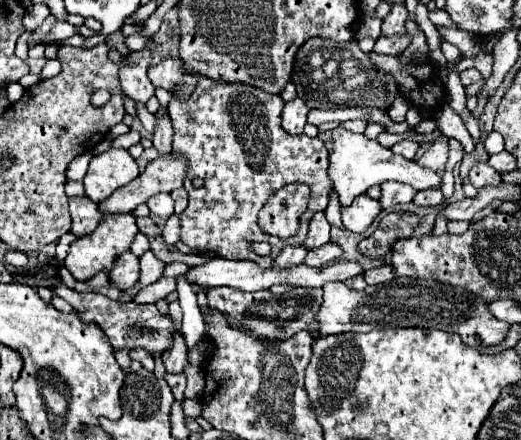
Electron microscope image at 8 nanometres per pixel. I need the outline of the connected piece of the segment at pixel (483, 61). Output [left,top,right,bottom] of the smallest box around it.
[456,50,493,80]

